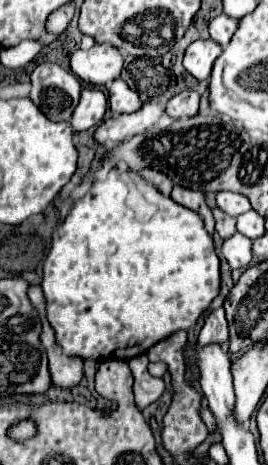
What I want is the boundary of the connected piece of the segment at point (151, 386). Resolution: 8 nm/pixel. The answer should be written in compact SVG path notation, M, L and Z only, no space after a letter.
M146 354L132 358L130 362L134 374L134 396L138 408L146 408L164 394L164 380L148 374L149 359Z

